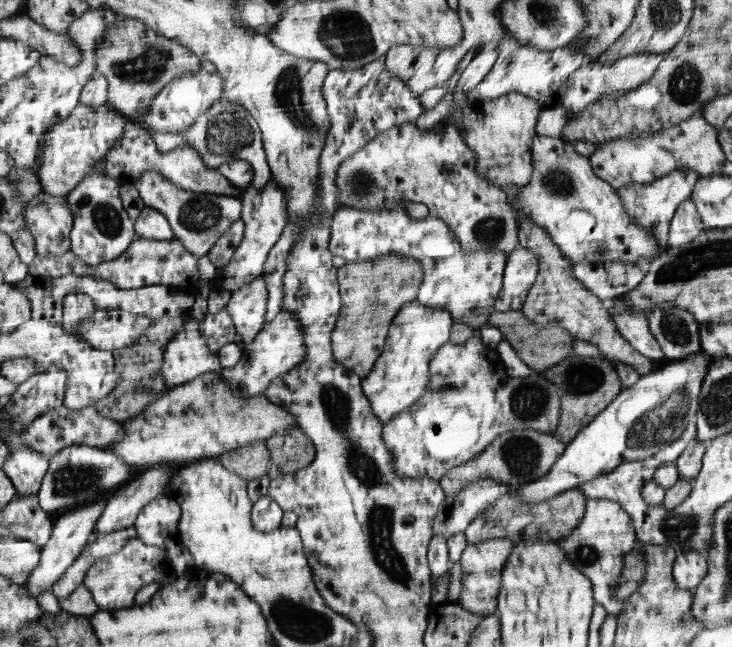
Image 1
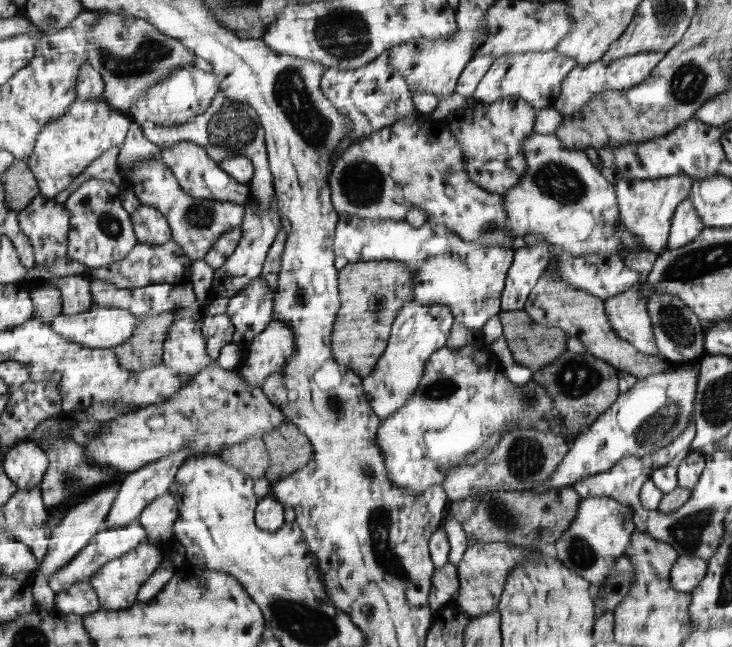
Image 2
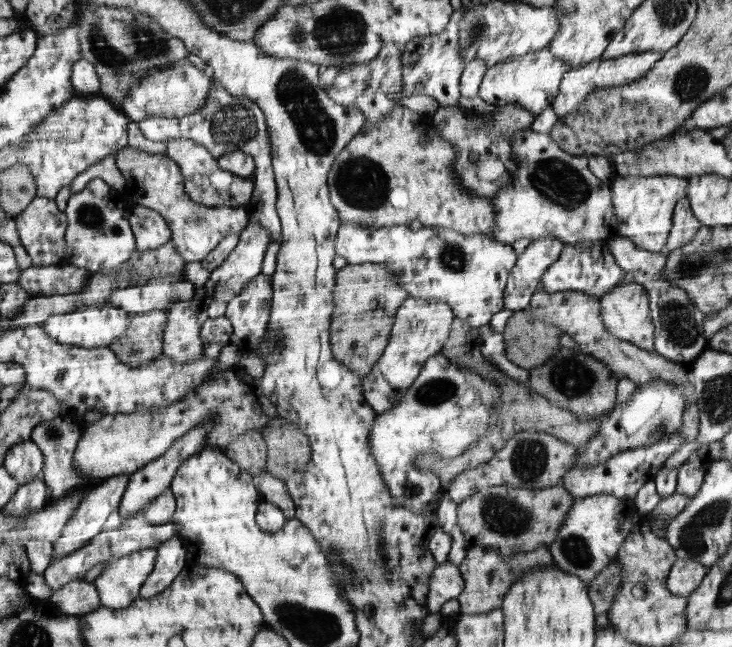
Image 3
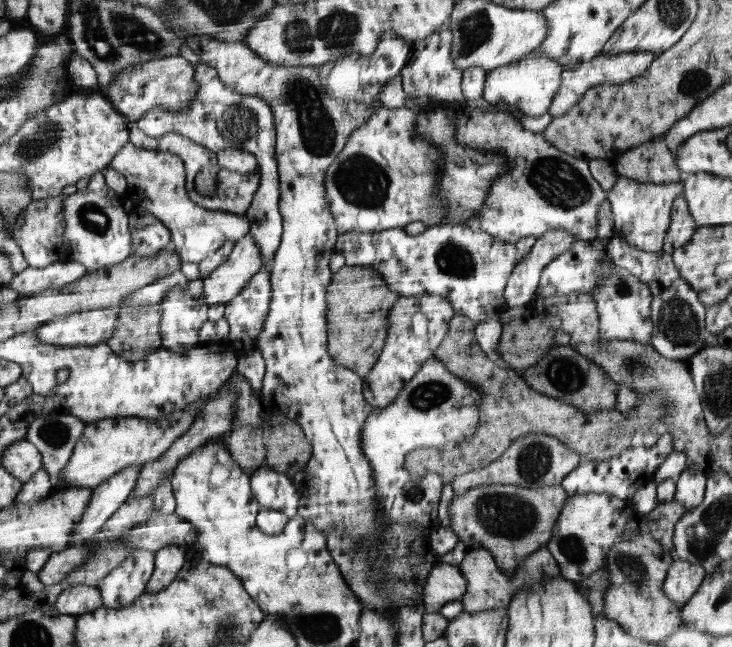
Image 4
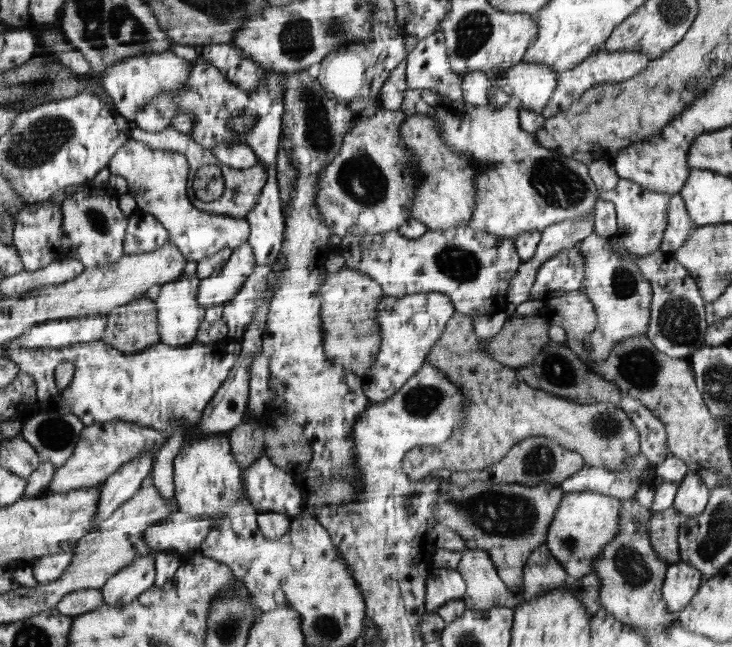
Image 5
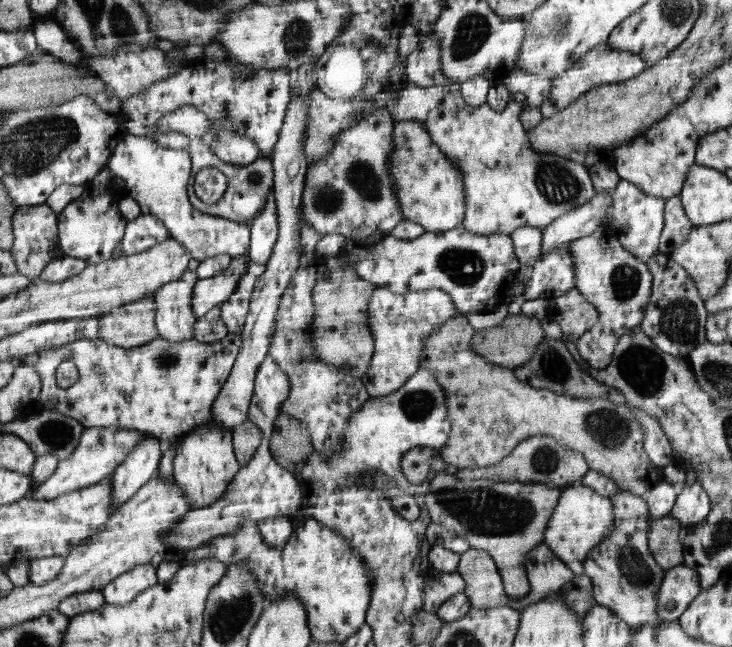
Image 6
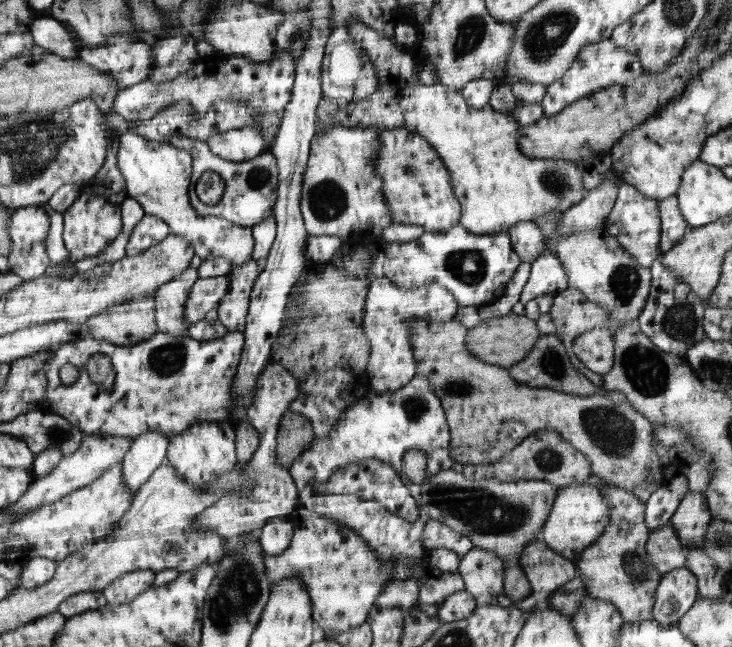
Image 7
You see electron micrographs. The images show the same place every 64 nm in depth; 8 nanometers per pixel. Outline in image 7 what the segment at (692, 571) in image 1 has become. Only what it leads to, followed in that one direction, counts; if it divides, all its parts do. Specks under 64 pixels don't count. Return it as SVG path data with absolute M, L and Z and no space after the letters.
M684 567L661 575L655 590L653 618L660 624L677 624L678 618L694 605L698 598L698 579Z

